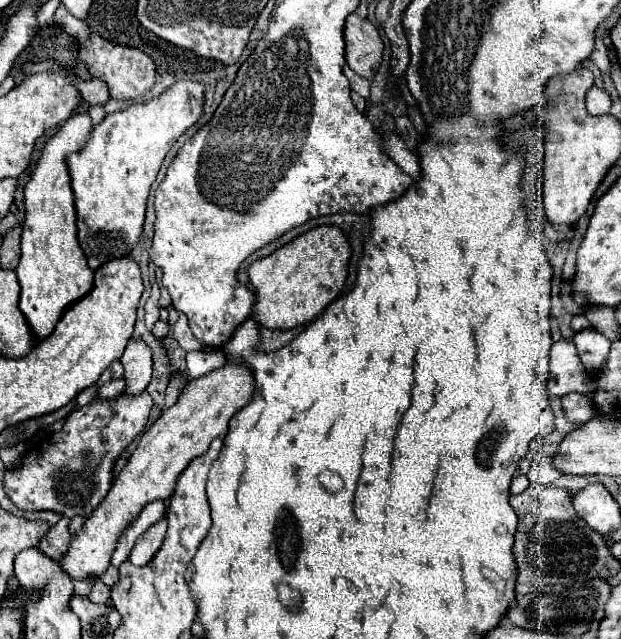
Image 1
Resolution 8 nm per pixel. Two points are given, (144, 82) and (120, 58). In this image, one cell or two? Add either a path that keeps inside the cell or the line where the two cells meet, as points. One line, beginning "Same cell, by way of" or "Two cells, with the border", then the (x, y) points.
Same cell, by way of (126, 76)

